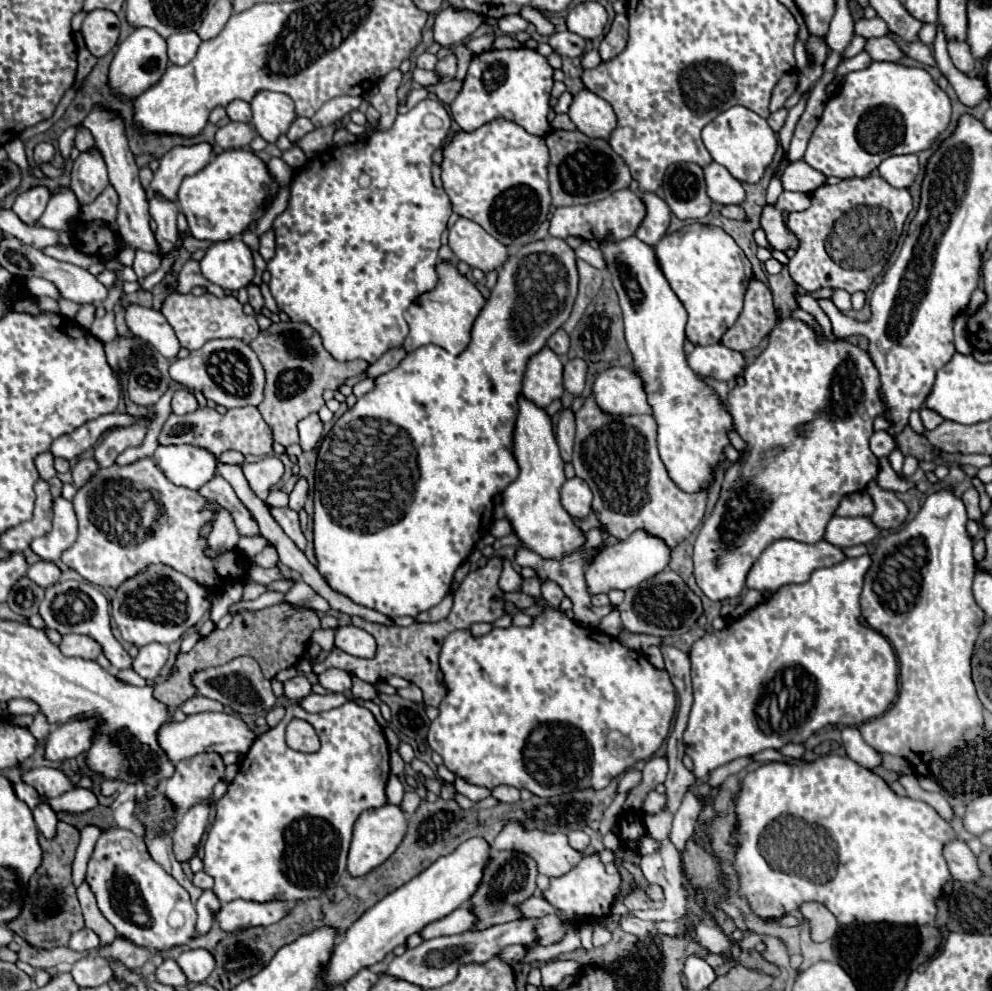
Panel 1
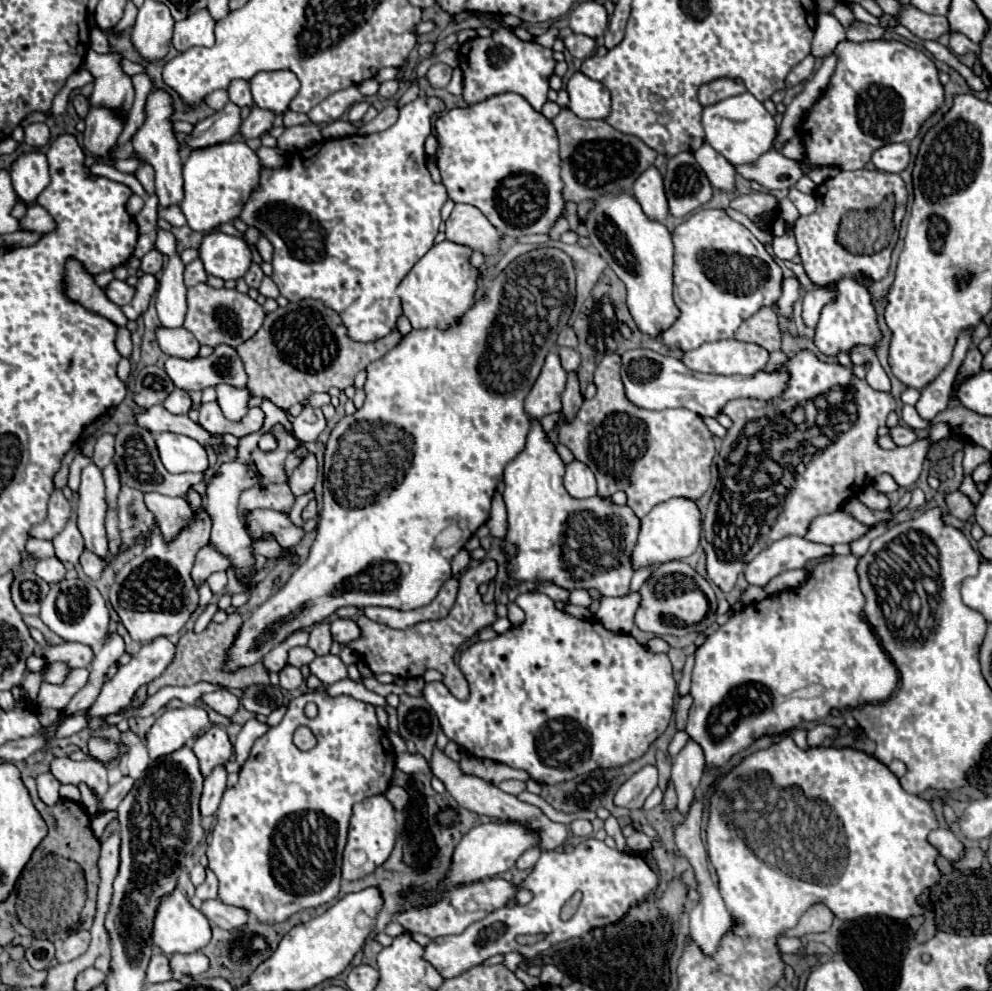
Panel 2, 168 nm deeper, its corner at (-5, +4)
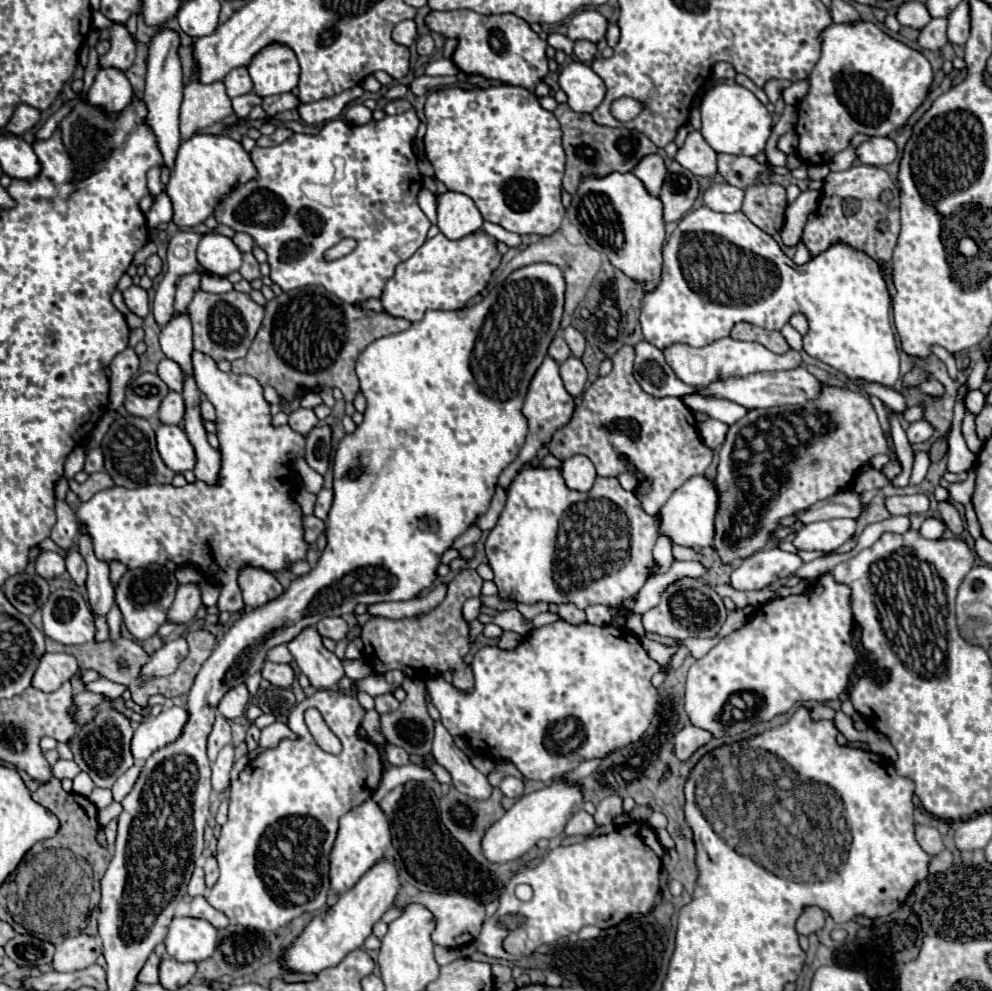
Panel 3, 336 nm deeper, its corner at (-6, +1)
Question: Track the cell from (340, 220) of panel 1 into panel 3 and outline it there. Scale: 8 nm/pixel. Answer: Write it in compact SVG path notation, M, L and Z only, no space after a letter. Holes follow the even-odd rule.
M416 109L402 115L386 115L382 121L370 121L366 125L348 125L346 121L330 121L314 137L294 133L286 143L274 147L254 147L250 157L258 169L258 179L238 185L226 199L222 199L216 219L234 231L248 233L258 247L268 253L270 279L280 285L282 291L292 291L308 285L322 285L340 301L350 305L362 305L368 299L380 299L386 281L394 275L398 263L410 259L428 239L432 223L418 205L418 193L422 189L422 175L418 171L412 143L420 117ZM304 183L324 187L318 199L310 199L302 193ZM342 239L356 239L358 247L342 259L326 261L324 253Z

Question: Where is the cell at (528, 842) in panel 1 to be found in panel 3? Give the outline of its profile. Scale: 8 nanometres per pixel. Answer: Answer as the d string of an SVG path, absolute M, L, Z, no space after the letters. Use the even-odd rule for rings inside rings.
M436 723L436 737L434 737L434 747L432 747L432 755L436 759L438 765L442 765L450 777L452 777L452 785L476 799L476 801L486 801L492 795L492 785L488 783L486 775L482 775L470 761L468 757L454 745L452 735L444 729L442 723Z

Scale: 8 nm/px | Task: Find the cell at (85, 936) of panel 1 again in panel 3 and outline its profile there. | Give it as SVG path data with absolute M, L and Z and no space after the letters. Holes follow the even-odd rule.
M76 935L66 939L62 945L56 947L54 955L54 969L56 971L76 971L84 969L96 963L96 957L100 955L100 945L90 935Z

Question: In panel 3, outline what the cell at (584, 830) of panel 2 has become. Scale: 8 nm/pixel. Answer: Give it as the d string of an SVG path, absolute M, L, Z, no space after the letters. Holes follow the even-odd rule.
M578 811L570 817L570 823L566 825L566 835L584 835L584 837L590 837L596 829L596 823L594 823L594 817L588 815L586 811Z

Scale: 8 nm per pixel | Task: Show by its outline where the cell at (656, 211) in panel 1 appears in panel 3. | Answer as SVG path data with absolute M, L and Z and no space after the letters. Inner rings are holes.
M648 155L646 159L642 159L642 163L638 163L638 167L634 169L634 175L644 183L646 191L652 197L660 195L660 187L666 175L666 167L660 155Z

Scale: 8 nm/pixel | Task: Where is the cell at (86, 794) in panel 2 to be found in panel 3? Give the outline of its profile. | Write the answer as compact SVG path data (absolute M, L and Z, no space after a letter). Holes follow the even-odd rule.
M80 773L80 775L74 779L74 793L86 797L92 789L94 789L94 781L92 781L86 773Z

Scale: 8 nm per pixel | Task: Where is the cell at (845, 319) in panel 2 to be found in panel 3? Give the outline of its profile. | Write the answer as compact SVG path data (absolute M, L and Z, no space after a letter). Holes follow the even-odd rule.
M700 207L690 211L678 223L664 247L662 283L658 285L658 291L644 295L640 323L644 339L658 349L668 349L674 343L706 347L728 337L732 327L740 321L764 329L782 329L794 313L804 313L810 321L810 331L804 335L804 351L810 357L834 367L846 377L860 377L894 387L900 377L900 359L890 329L890 293L878 263L874 263L866 253L838 243L816 259L810 259L806 265L794 267L780 245L754 227L742 211L728 215Z

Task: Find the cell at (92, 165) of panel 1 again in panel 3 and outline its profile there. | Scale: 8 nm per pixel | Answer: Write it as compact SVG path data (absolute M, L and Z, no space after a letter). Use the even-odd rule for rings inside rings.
M100 69L86 99L104 113L118 115L132 103L132 87L122 71Z

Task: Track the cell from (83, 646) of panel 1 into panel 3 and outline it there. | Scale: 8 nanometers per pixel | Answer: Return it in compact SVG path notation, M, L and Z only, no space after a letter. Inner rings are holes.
M44 653L34 673L32 685L44 693L56 691L62 683L70 681L72 675L80 671L80 665L74 655L68 653Z

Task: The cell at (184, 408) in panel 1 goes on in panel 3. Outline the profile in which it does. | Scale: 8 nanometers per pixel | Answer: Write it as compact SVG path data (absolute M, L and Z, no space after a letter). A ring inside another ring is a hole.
M170 391L160 405L160 421L166 425L176 425L178 421L184 419L184 413L186 413L184 397L176 391Z

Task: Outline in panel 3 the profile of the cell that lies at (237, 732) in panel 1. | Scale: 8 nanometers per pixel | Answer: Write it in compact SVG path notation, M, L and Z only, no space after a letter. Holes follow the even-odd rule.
M172 707L162 711L154 719L146 719L138 725L132 737L132 755L134 759L146 761L154 751L174 743L188 721L188 711L182 707Z

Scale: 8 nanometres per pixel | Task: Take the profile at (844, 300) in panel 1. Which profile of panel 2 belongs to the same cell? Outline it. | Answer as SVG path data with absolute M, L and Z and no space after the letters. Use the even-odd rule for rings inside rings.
M819 288L819 290L813 290L813 292L807 292L805 298L803 298L803 322L805 326L813 328L819 320L819 312L821 308L831 302L835 298L835 292L833 288Z

